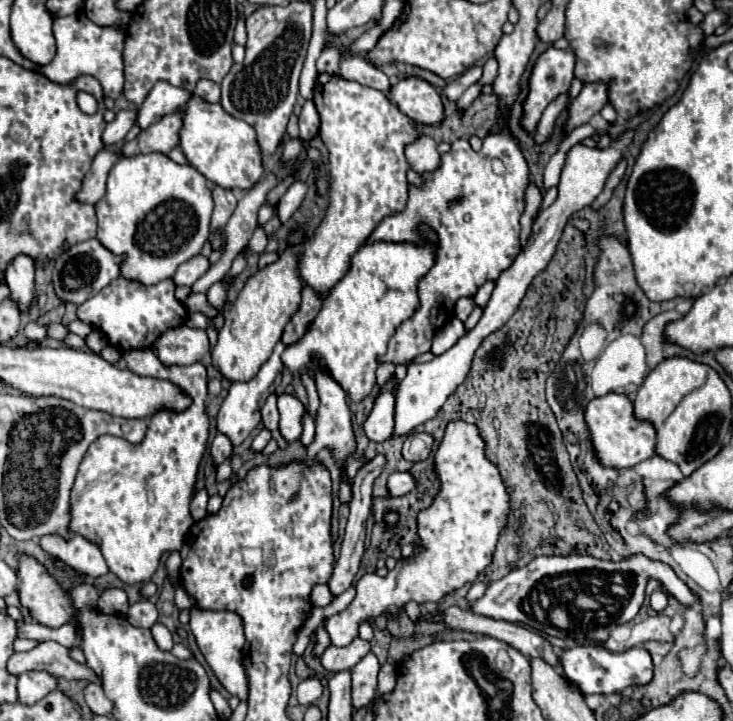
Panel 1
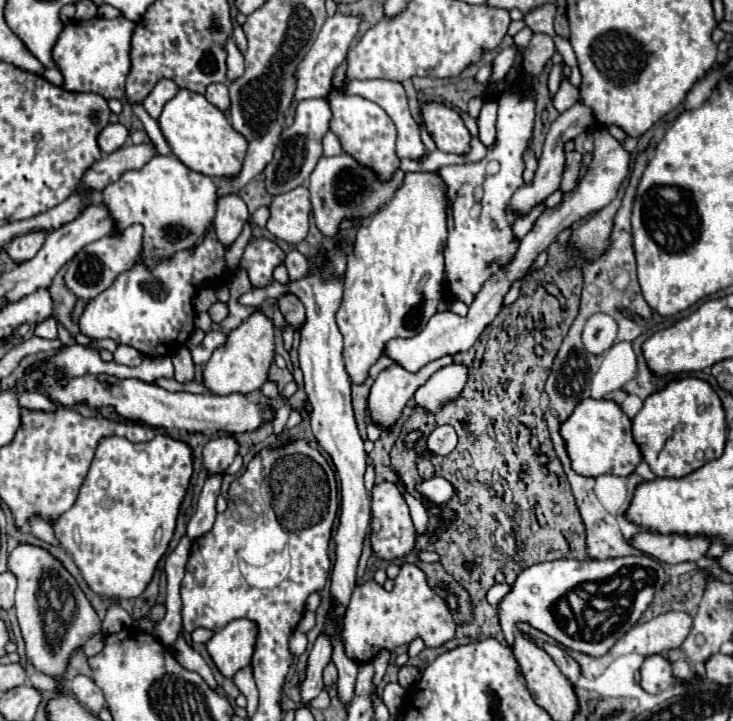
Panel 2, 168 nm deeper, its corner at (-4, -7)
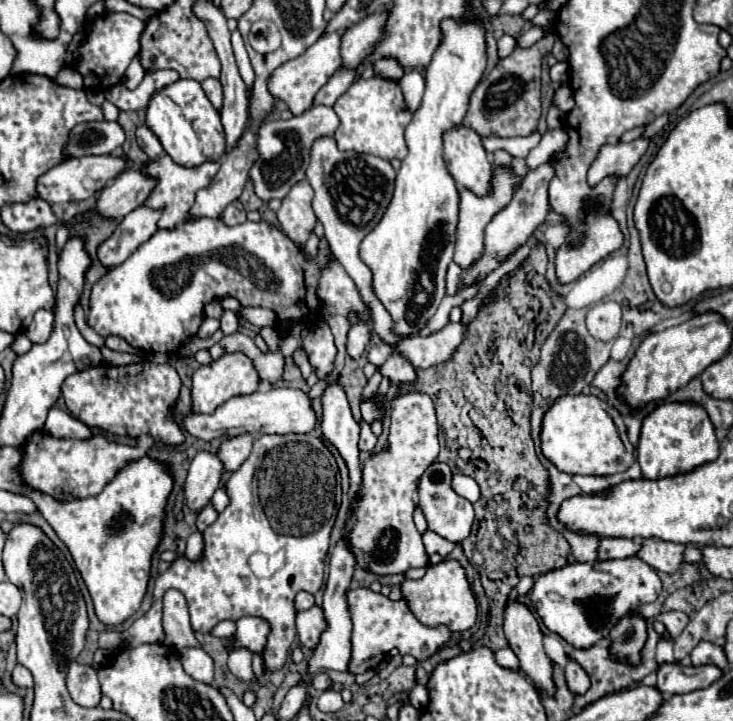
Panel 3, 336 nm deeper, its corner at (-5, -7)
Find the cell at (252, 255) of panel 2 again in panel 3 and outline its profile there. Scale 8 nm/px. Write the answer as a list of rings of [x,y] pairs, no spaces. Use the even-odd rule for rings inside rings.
[[[199,217],[199,219],[191,219],[191,221],[185,221],[183,225],[177,225],[173,231],[165,231],[165,229],[159,229],[149,241],[145,241],[125,263],[121,263],[119,267],[111,269],[109,273],[105,273],[95,285],[93,285],[93,291],[91,291],[91,299],[89,299],[89,317],[87,317],[87,325],[99,333],[101,337],[109,337],[109,335],[117,335],[121,339],[125,339],[133,349],[139,349],[143,353],[177,353],[183,345],[185,339],[197,335],[197,329],[199,325],[203,323],[203,305],[213,301],[213,299],[223,299],[227,295],[231,297],[237,297],[241,301],[243,307],[267,307],[267,309],[273,309],[279,317],[279,323],[283,329],[289,327],[289,323],[297,323],[297,321],[313,321],[317,317],[317,311],[321,307],[319,303],[319,297],[317,297],[317,279],[319,279],[319,267],[325,265],[327,257],[331,255],[329,247],[327,247],[327,241],[321,239],[319,241],[319,257],[317,261],[309,261],[307,255],[287,237],[283,235],[279,229],[271,227],[269,223],[265,221],[259,221],[259,223],[251,223],[251,221],[245,221],[243,225],[235,225],[235,229],[227,229],[227,225],[223,225],[221,219],[209,219],[209,217]]]

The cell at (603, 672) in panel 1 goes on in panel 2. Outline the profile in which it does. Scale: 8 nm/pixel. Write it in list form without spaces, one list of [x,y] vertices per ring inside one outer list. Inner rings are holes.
[[[650,655],[650,657],[646,657],[644,663],[642,663],[640,673],[642,673],[640,685],[644,687],[644,691],[648,691],[652,695],[660,695],[662,691],[674,687],[676,683],[688,683],[688,685],[696,685],[698,683],[698,677],[694,677],[690,681],[676,679],[670,659],[666,659],[662,655]]]

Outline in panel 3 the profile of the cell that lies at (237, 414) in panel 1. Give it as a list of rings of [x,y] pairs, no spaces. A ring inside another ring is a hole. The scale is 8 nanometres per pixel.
[[[199,451],[195,455],[185,481],[185,497],[189,509],[199,511],[203,509],[203,505],[209,503],[215,489],[219,487],[223,471],[225,467],[223,461],[217,457],[217,453]]]

